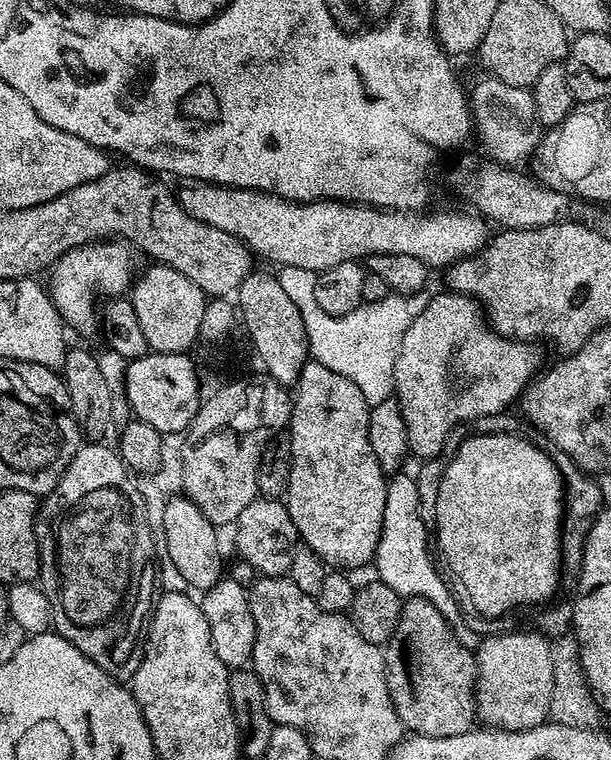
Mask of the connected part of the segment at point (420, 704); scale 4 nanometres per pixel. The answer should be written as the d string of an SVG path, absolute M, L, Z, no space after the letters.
M428 600L403 601L390 647L386 652L388 693L409 733L450 738L473 731L476 714L476 658L455 636L453 625Z

